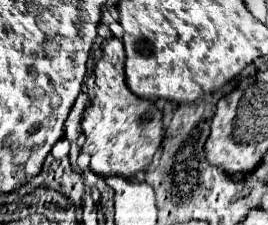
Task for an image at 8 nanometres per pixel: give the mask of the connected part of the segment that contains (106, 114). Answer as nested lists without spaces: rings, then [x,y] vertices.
[[[112,37],[108,41],[104,41],[102,59],[94,67],[94,85],[96,85],[94,87],[94,101],[86,109],[86,115],[84,115],[84,121],[82,121],[82,133],[86,137],[86,143],[84,143],[82,151],[86,151],[92,157],[90,169],[96,175],[102,175],[102,177],[118,175],[118,177],[124,177],[124,179],[134,177],[138,171],[148,171],[154,155],[162,149],[162,141],[164,141],[162,111],[152,101],[142,99],[128,89],[126,77],[124,77],[124,47],[122,47],[120,39]]]

